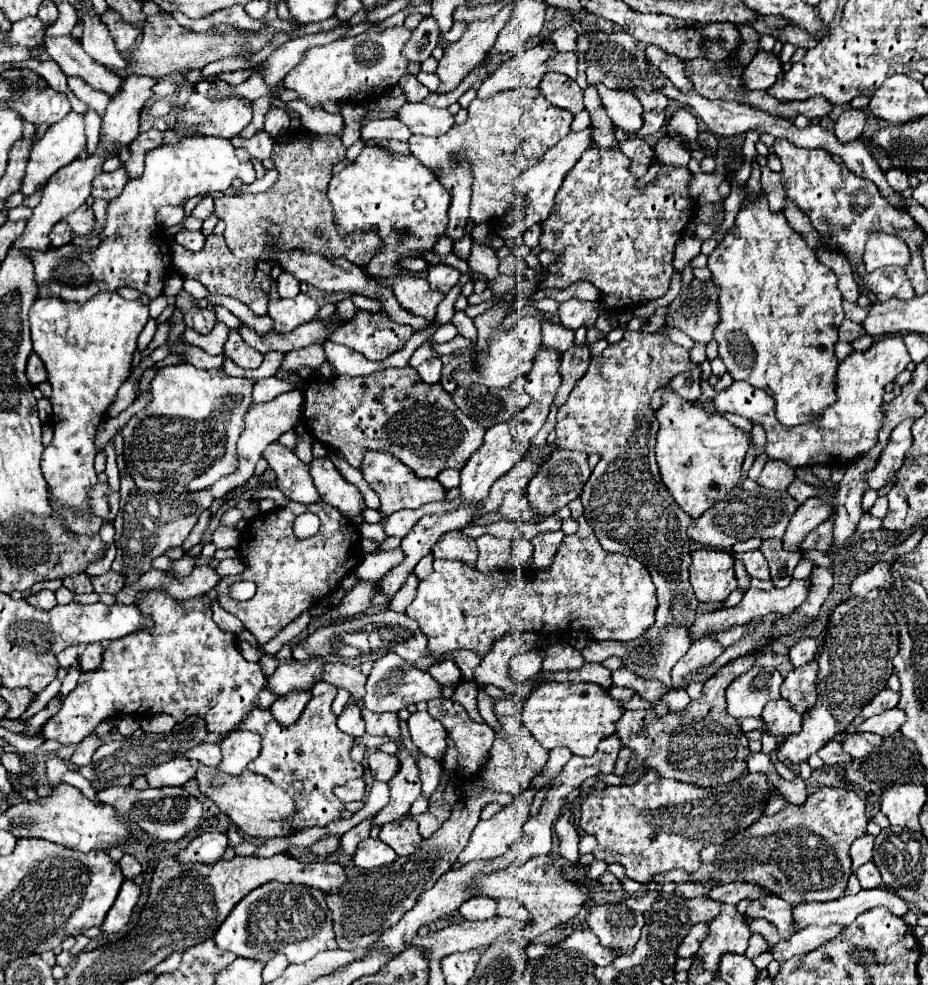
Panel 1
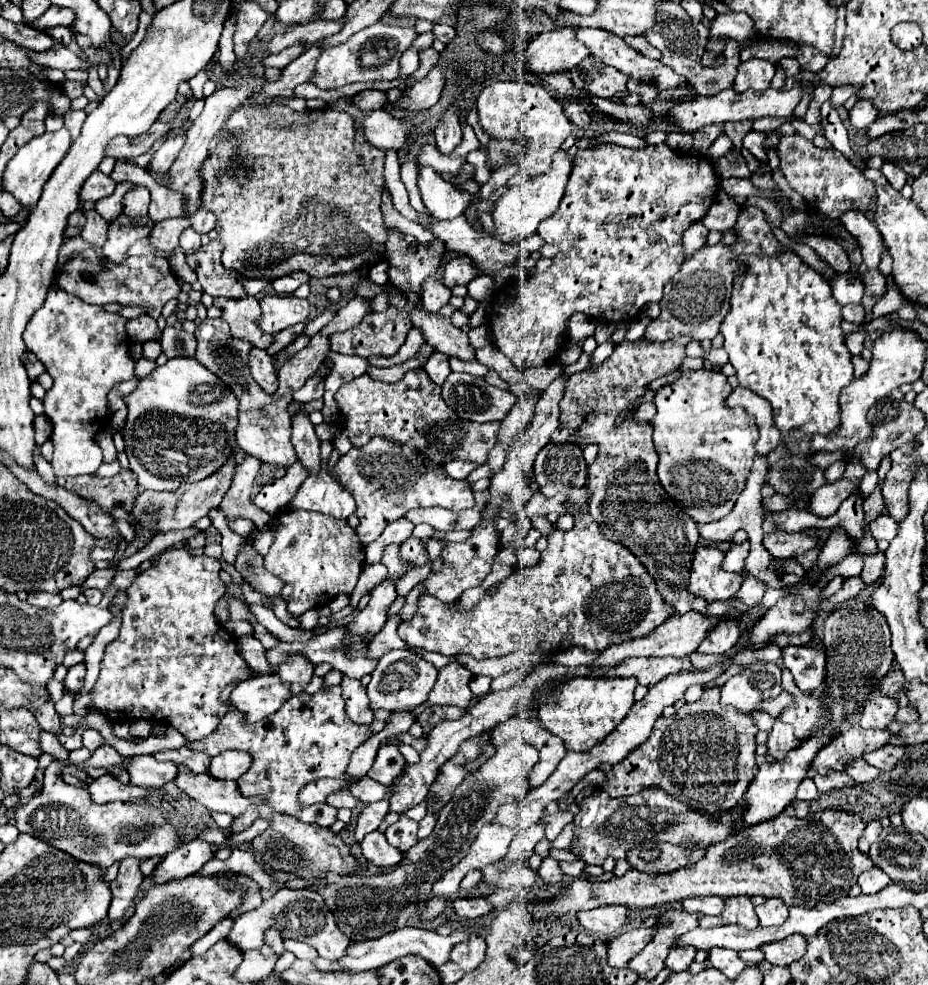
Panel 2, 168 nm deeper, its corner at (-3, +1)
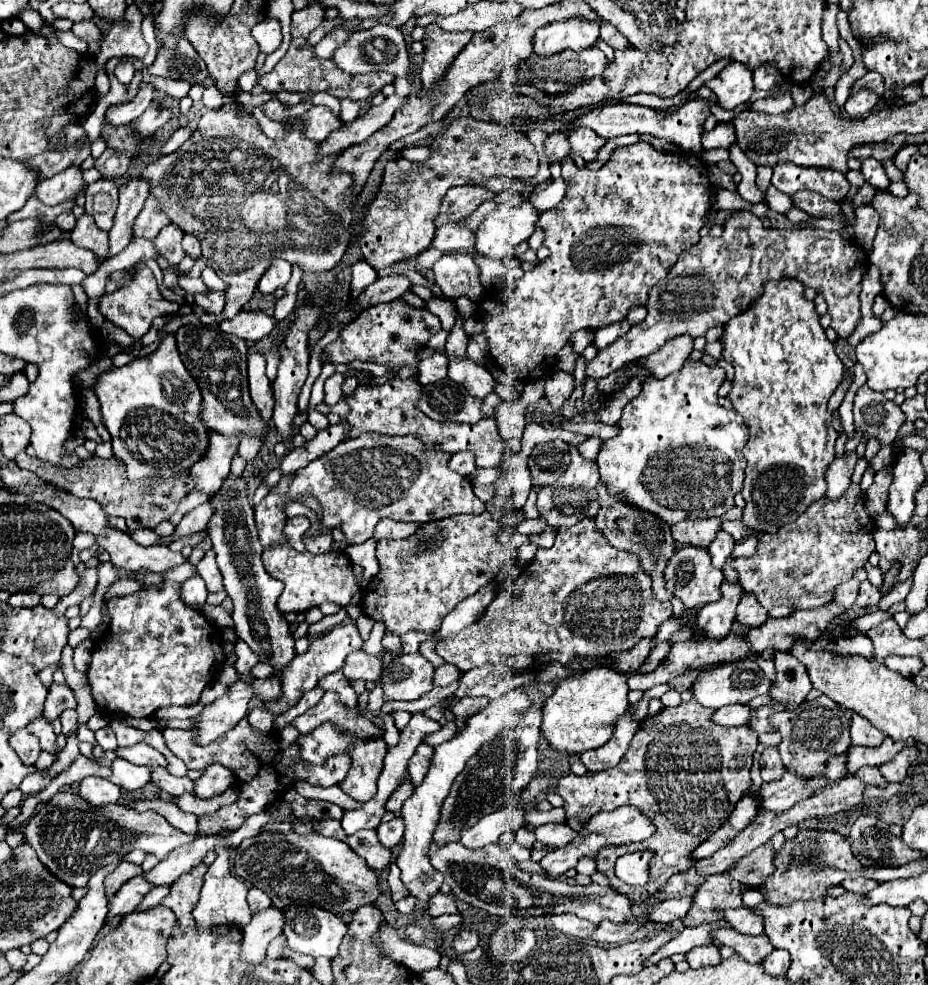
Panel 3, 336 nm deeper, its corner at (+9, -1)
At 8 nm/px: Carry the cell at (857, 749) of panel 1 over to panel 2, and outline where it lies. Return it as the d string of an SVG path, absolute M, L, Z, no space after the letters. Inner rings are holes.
M882 746L874 752L864 754L864 760L868 760L868 764L880 768L880 770L892 770L894 764L898 764L898 760L906 754L904 746Z

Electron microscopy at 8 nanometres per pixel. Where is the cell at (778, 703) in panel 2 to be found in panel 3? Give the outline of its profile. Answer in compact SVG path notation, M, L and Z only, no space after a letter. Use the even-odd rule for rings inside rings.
M734 704L734 706L726 706L726 708L718 708L714 712L714 722L722 724L722 726L742 726L750 720L752 712L754 710L748 704Z

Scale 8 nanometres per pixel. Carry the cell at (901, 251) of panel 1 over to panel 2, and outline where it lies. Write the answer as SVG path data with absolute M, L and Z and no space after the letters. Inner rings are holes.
M846 210L846 214L840 218L844 228L858 238L860 242L860 250L862 250L862 258L866 266L876 268L880 262L880 254L882 254L882 236L878 232L878 228L874 226L874 222L870 222L864 212L860 210Z

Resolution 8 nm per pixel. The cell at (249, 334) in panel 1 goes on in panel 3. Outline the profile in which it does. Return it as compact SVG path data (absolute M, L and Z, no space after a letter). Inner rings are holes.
M208 290L202 296L194 296L194 302L206 314L214 314L214 316L220 316L224 312L224 306L226 306L224 292L214 292L214 290Z

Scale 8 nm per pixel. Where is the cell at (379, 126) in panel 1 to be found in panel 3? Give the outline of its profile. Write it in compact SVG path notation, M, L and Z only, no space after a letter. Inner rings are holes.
M314 106L302 118L308 122L306 136L318 142L324 142L332 132L346 126L346 122L338 114L334 114L328 106Z

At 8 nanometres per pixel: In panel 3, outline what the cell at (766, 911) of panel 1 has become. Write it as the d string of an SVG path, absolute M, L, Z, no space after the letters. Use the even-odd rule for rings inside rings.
M742 906L738 910L730 910L730 912L726 912L724 920L728 920L742 934L758 936L764 932L764 918L760 914L756 914L752 908Z

